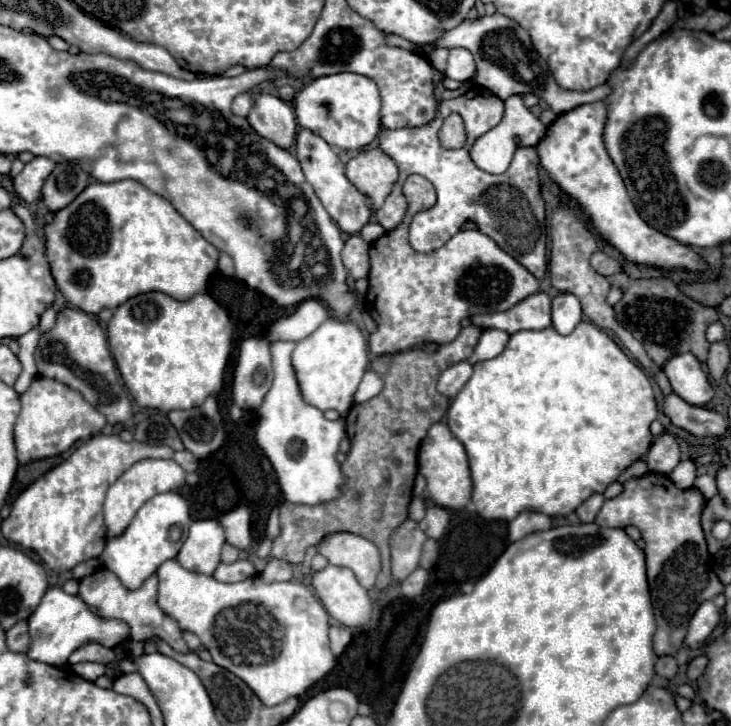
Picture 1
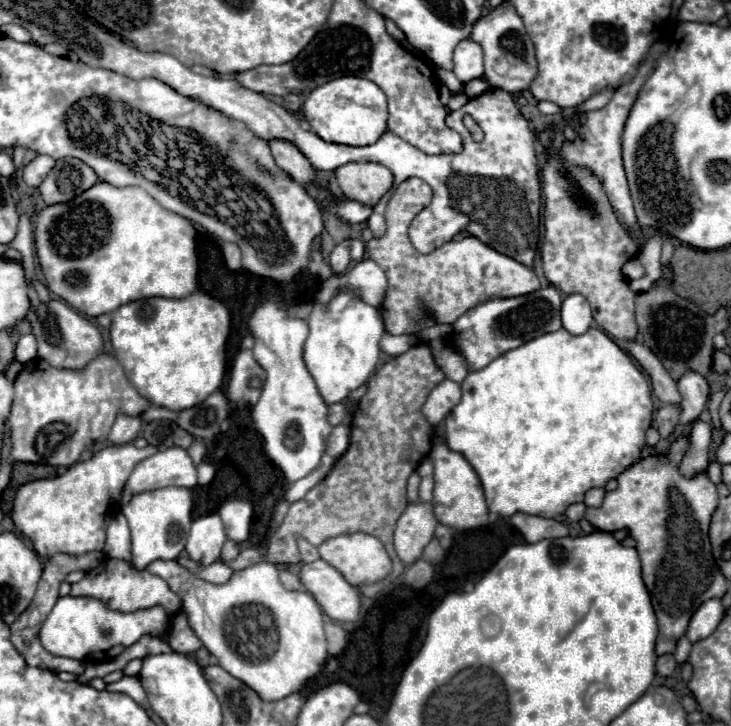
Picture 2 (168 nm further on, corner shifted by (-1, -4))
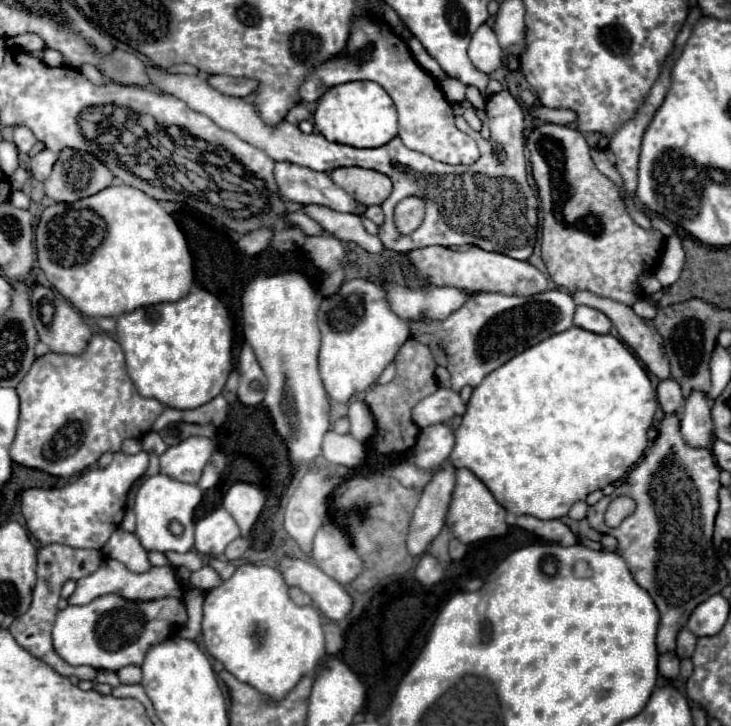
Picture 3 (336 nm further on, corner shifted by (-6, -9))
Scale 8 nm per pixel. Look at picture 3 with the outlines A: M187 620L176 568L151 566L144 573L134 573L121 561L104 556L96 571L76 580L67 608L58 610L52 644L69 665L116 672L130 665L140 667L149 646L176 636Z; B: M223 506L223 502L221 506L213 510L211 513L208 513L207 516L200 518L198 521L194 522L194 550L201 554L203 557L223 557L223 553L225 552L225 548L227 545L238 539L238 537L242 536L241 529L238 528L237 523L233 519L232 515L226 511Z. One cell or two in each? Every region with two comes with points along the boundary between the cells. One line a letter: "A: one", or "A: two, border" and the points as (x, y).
A: two, border (181, 598), (168, 595), (137, 601), (109, 592), (96, 596), (85, 604), (68, 605)
B: one

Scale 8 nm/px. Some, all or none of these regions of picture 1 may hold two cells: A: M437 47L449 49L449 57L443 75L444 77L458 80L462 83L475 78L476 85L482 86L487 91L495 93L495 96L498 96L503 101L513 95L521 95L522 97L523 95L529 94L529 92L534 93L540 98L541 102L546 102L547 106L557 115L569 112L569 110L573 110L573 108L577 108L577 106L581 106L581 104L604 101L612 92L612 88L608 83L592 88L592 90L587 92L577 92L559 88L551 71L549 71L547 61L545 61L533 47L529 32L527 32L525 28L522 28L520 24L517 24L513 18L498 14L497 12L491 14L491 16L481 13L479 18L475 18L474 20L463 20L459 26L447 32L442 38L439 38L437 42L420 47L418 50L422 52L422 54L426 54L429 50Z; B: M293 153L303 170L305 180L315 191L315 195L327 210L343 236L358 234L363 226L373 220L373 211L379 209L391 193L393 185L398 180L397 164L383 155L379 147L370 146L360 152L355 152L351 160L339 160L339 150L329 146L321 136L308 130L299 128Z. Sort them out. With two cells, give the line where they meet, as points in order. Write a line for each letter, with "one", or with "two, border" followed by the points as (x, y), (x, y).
A: two, border (449, 49), (454, 46), (462, 46), (473, 56), (475, 77)
B: two, border (345, 160), (344, 174), (365, 198), (366, 205), (372, 212)

